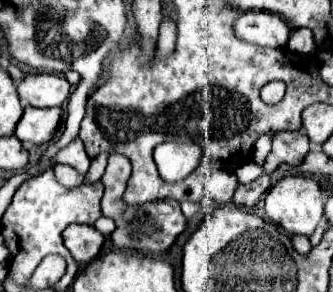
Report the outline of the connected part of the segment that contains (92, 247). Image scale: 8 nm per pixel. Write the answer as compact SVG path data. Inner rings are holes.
M71 224L63 230L63 244L79 264L91 262L99 254L103 240L103 234L95 226Z

